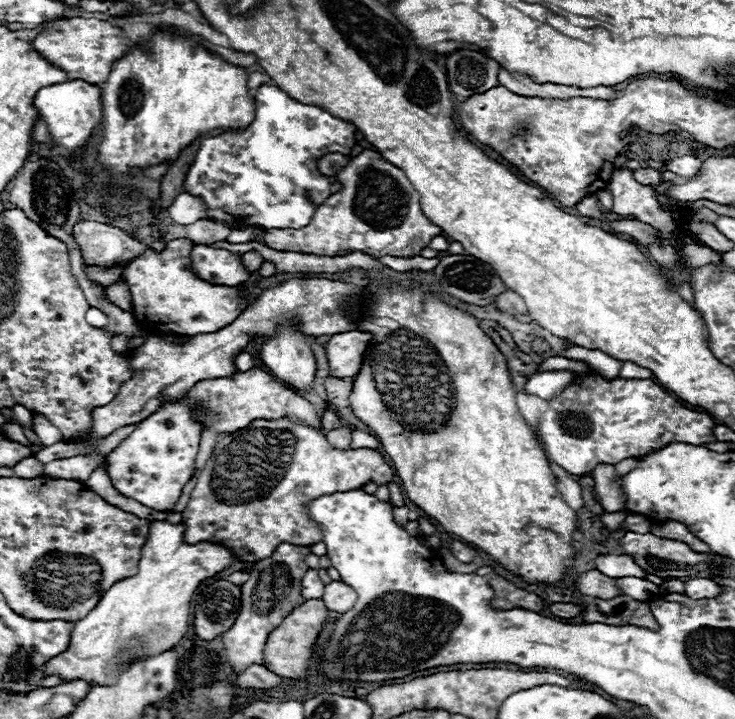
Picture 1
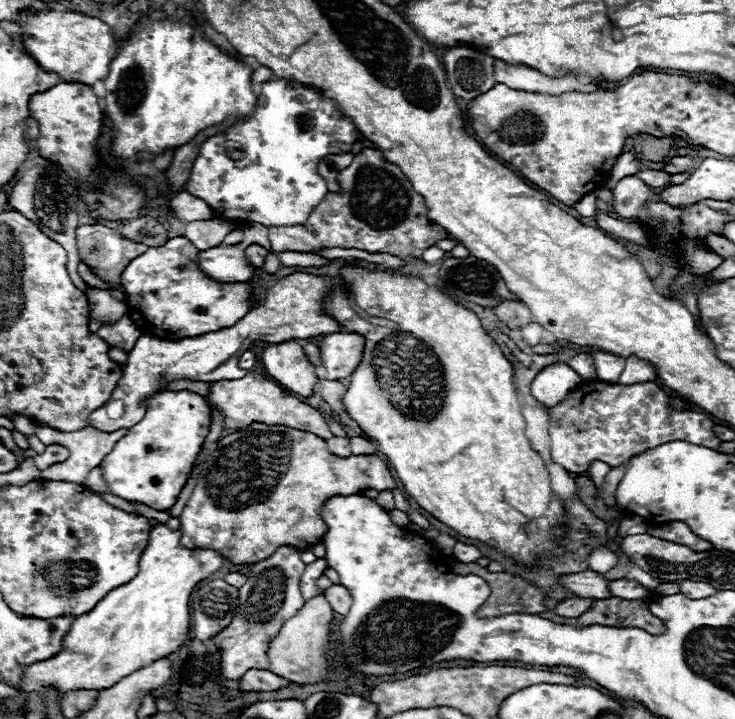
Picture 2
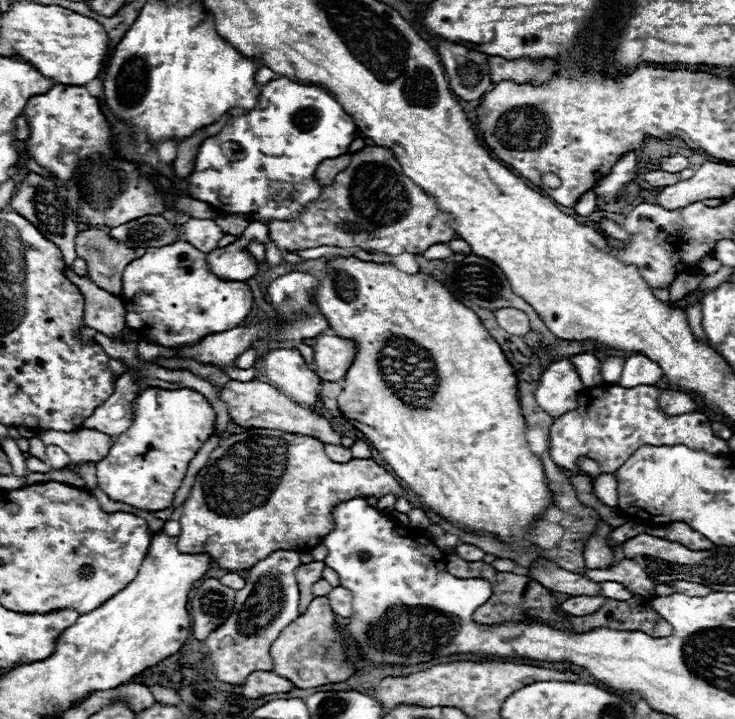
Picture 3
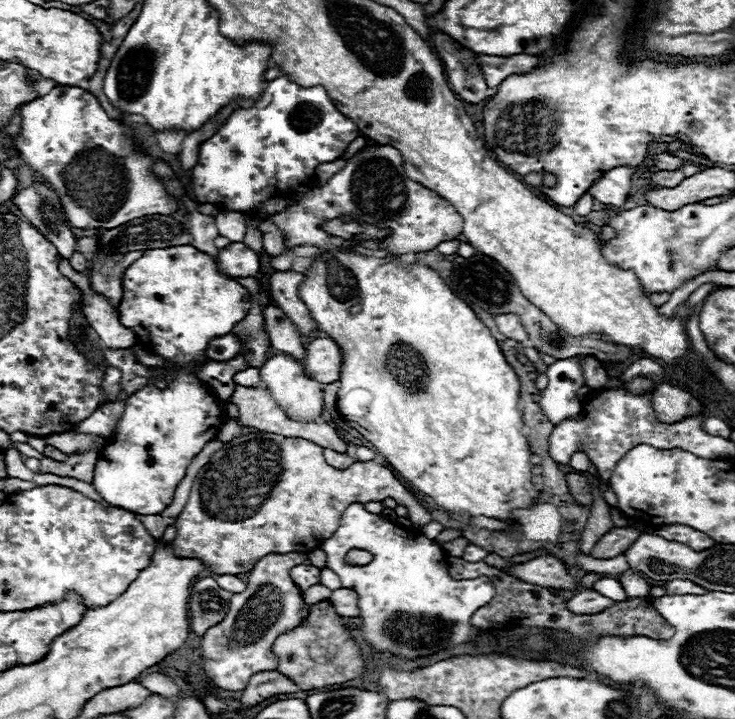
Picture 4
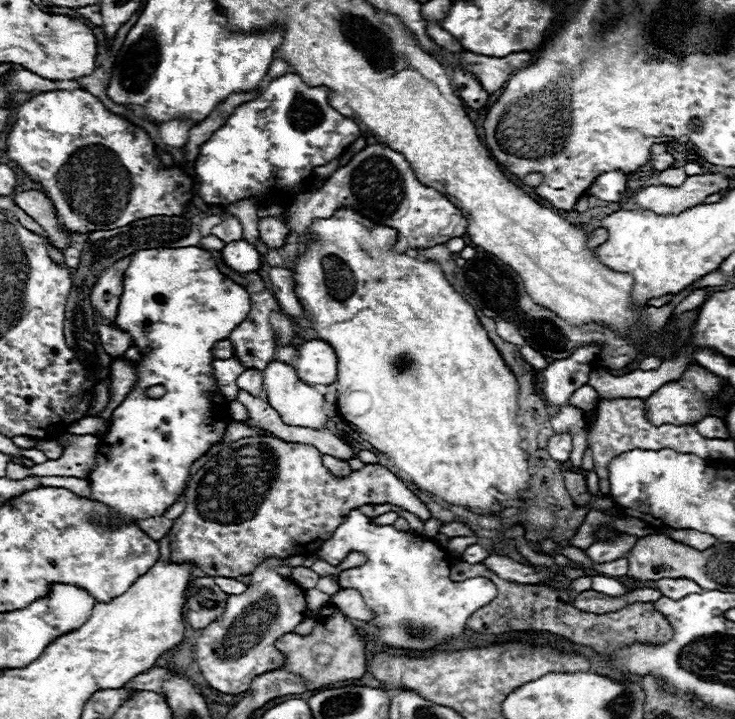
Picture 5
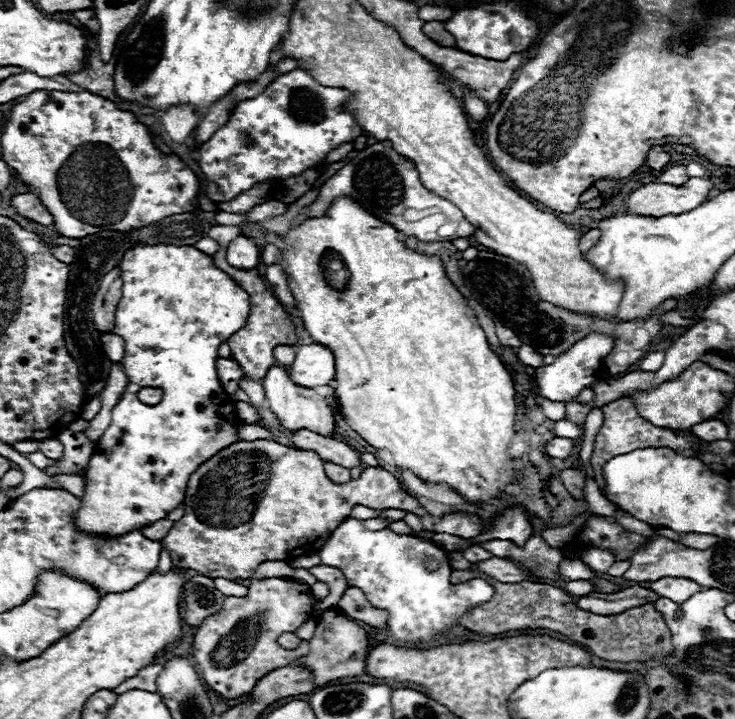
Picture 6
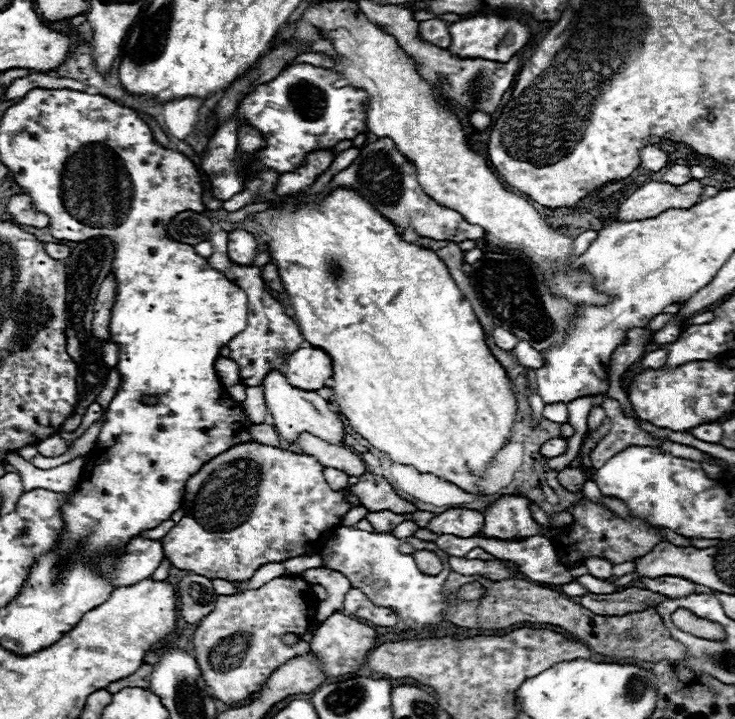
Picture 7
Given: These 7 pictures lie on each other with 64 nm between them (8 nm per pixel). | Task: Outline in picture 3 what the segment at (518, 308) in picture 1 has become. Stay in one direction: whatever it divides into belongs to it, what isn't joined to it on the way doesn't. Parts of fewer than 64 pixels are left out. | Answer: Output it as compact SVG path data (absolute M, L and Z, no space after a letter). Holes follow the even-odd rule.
M500 308L494 314L496 314L496 320L498 320L498 326L504 328L508 334L524 336L530 330L528 316L518 308Z

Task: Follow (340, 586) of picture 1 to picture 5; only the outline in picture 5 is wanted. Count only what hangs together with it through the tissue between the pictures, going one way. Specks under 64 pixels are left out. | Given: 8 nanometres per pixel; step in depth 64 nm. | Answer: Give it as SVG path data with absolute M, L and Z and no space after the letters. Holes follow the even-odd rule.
M354 588L338 590L336 594L330 596L330 604L334 604L346 618L356 618L356 620L364 620L364 622L372 618L360 592L354 592Z

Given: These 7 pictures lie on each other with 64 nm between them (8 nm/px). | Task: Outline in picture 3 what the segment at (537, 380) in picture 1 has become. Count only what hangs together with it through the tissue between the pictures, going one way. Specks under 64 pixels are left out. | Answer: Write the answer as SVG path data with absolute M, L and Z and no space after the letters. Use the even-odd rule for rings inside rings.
M570 360L552 362L538 378L536 402L550 414L560 416L570 408L576 408L576 396L582 390L582 380Z

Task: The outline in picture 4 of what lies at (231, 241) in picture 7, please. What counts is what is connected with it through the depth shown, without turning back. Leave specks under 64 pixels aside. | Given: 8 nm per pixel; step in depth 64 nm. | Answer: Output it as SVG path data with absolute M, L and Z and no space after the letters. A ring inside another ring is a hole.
M232 242L222 248L216 264L212 256L192 245L146 250L124 272L120 322L134 330L140 344L158 356L174 364L204 364L208 342L214 336L232 332L232 328L248 316L252 306L250 292L232 278L254 276L258 268L258 254L244 246L244 242ZM190 368L162 372L172 376L168 390L146 386L128 398L118 432L108 438L106 452L102 452L94 470L92 484L100 496L134 514L160 514L172 502L188 464L218 436L224 424L214 392L204 390Z

